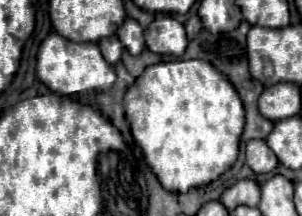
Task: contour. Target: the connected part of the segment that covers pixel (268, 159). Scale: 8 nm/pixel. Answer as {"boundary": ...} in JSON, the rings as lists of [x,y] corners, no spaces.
{"boundary":[[[250,139],[246,143],[246,163],[256,173],[270,173],[276,169],[278,159],[264,139]]]}

